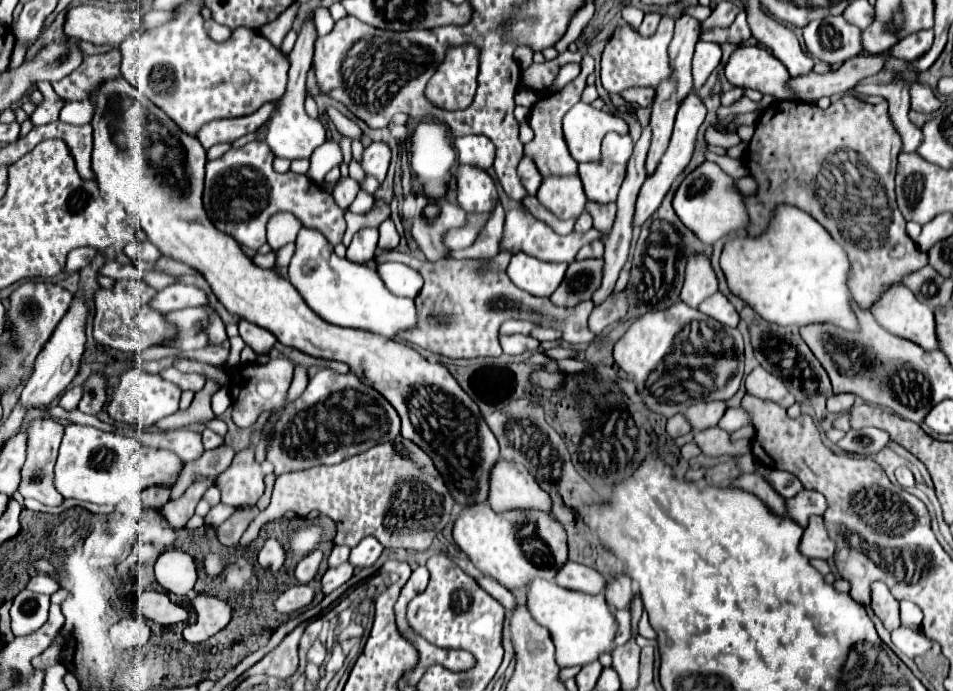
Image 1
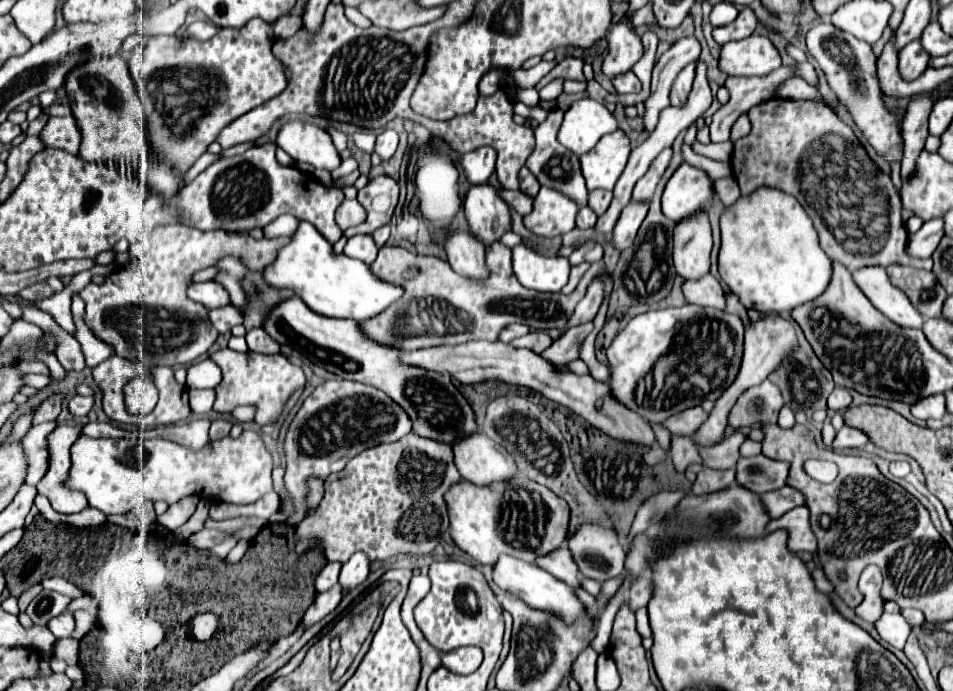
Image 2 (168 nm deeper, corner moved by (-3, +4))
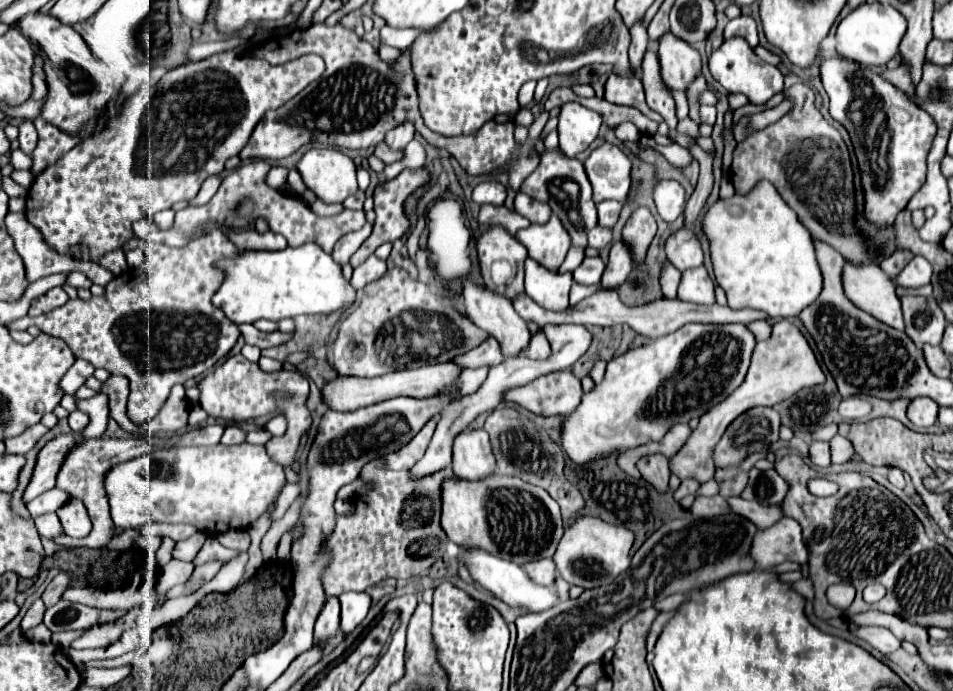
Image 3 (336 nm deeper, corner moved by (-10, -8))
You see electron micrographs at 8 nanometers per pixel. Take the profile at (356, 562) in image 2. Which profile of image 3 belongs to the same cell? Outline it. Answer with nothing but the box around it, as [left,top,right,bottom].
[338,592,370,634]

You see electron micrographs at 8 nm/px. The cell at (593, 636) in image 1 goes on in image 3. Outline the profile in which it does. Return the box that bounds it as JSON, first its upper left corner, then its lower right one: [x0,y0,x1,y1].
[458,550,560,612]

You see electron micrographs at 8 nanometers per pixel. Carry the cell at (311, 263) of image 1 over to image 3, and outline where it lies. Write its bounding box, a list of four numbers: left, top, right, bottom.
[212,242,358,324]

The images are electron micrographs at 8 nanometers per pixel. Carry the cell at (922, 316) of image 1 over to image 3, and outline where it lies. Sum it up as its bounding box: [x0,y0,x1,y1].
[844,264,904,330]

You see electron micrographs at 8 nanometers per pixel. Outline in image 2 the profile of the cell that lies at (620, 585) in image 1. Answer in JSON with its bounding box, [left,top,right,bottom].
[567,524,625,582]

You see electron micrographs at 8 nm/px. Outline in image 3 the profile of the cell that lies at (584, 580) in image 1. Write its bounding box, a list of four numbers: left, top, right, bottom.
[524,558,558,586]

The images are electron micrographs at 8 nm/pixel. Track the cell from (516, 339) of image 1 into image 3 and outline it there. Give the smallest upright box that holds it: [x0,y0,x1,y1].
[520,332,550,360]

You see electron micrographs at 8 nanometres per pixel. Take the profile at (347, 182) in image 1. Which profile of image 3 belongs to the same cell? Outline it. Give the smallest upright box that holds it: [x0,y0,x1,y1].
[332,222,372,264]

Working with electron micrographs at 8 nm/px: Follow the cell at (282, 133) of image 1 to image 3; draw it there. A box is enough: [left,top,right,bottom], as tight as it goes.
[298,146,356,202]

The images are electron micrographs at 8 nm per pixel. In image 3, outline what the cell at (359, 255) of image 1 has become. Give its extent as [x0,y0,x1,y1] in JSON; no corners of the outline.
[352,254,386,290]

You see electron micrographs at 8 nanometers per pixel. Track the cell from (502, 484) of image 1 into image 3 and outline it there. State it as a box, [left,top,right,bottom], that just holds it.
[452,430,498,480]

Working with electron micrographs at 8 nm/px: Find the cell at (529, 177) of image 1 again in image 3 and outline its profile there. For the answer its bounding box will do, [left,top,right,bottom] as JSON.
[514,192,552,224]

